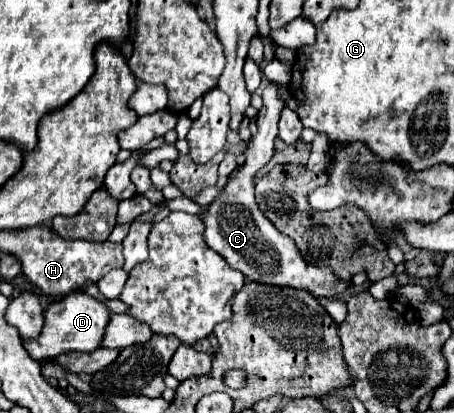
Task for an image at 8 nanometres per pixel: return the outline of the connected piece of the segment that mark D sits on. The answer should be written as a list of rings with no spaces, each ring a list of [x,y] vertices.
[[[76,290],[70,296],[64,296],[60,300],[54,300],[52,304],[48,304],[44,310],[44,326],[42,326],[40,336],[34,340],[22,340],[22,344],[24,344],[26,352],[30,352],[30,356],[38,362],[42,362],[46,358],[56,358],[60,354],[74,352],[74,350],[94,352],[102,344],[102,334],[106,330],[110,314],[112,312],[102,302]]]

